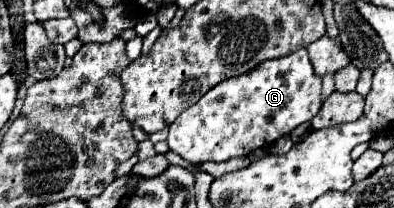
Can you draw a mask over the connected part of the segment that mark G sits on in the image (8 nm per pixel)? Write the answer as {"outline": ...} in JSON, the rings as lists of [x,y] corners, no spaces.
{"outline":[[[303,47],[293,55],[259,63],[245,75],[217,83],[169,125],[167,145],[189,163],[223,163],[273,145],[301,123],[311,121],[319,109],[321,79],[313,73],[307,47]]]}

